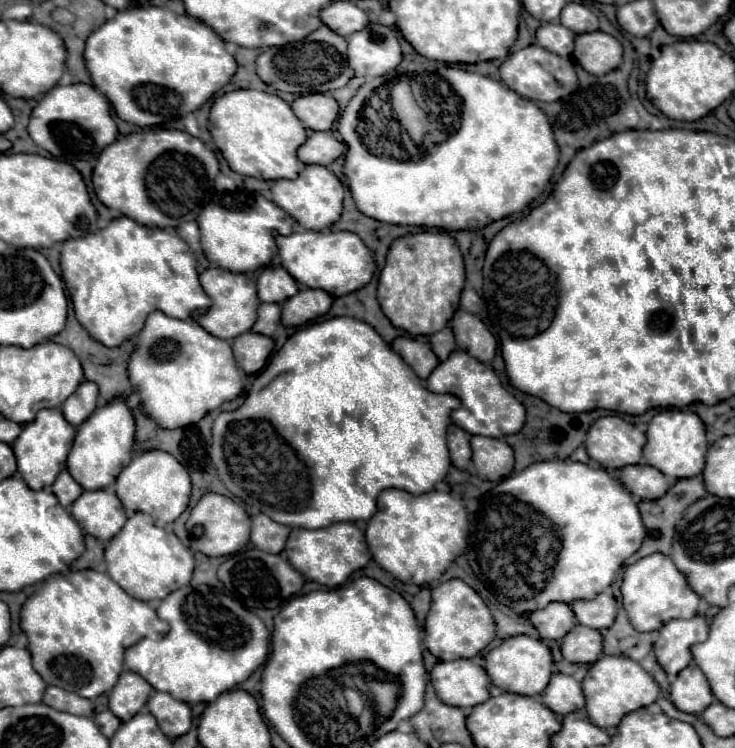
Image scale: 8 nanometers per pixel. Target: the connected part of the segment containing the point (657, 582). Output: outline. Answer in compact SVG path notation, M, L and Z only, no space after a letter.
M651 554L635 564L629 564L623 574L623 606L625 612L639 632L653 632L659 630L663 624L667 624L673 618L691 618L697 614L699 596L687 588L685 576L675 568L673 560L665 554Z

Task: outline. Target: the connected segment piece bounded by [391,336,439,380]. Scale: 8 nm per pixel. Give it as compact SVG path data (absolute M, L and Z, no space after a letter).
M399 336L399 338L393 340L391 346L415 370L415 374L423 380L429 378L429 374L439 364L439 358L433 354L431 346L421 342L421 340L415 340L415 338L409 338L409 336Z

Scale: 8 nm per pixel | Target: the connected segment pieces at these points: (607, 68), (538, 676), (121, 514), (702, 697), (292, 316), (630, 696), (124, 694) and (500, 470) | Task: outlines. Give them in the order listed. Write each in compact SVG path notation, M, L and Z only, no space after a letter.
M597 30L589 34L579 34L575 38L573 56L589 74L603 76L619 68L623 60L623 46L615 36Z
M513 636L503 640L501 646L493 648L485 656L485 668L487 668L487 674L491 676L491 682L503 692L537 696L549 684L549 678L553 674L553 658L551 658L551 650L539 638Z
M111 490L83 492L73 502L71 514L87 534L103 542L111 540L111 536L115 536L127 520L121 500Z
M695 662L679 672L677 680L671 684L671 702L683 712L701 716L703 710L713 702L713 698L715 696L707 684L707 678Z
M301 288L291 300L283 304L281 322L285 326L303 326L327 314L333 298L323 290Z
M601 656L587 672L583 680L583 694L587 700L587 714L599 728L619 726L623 716L633 710L645 708L659 698L659 684L655 678L627 656Z
M123 672L109 694L109 710L123 722L131 720L149 700L153 686L137 672Z
M471 436L473 464L481 480L497 482L513 472L513 450L505 440Z

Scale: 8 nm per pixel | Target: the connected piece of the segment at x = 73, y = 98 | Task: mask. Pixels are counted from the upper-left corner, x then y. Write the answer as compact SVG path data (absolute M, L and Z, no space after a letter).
M89 84L55 86L33 108L27 130L29 130L31 140L39 148L51 152L55 158L69 160L69 162L97 160L99 152L107 148L109 144L113 144L119 136L119 130L111 118L111 106L107 98Z

